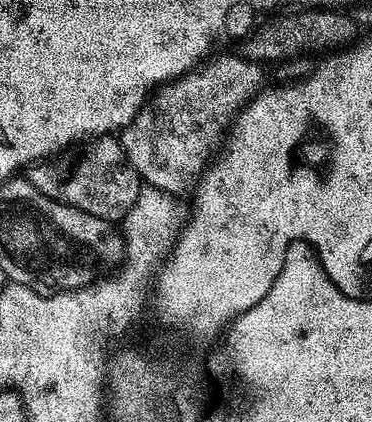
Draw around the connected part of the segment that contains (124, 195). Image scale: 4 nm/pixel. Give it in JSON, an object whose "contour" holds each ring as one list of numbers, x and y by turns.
{"contour":[[118,136,92,137,84,145,87,146,80,151,79,157,72,161,47,159,42,163,32,164,26,170,25,179,30,185,37,187,37,191,49,195,54,201,72,205,89,215,97,215,102,221,122,222,130,213,133,203,137,203,141,188,140,175,129,163]]}

